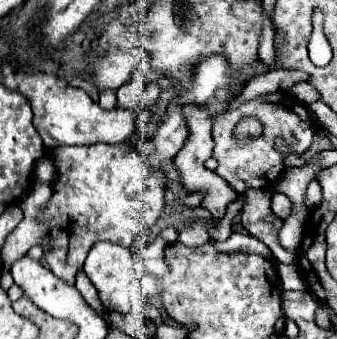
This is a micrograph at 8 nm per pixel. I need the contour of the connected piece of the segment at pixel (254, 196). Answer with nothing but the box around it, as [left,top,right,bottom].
[242,189,297,264]

